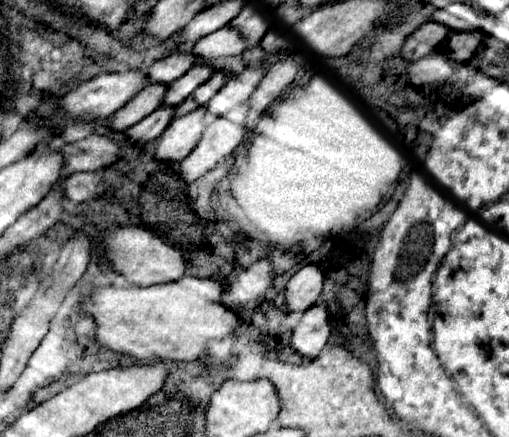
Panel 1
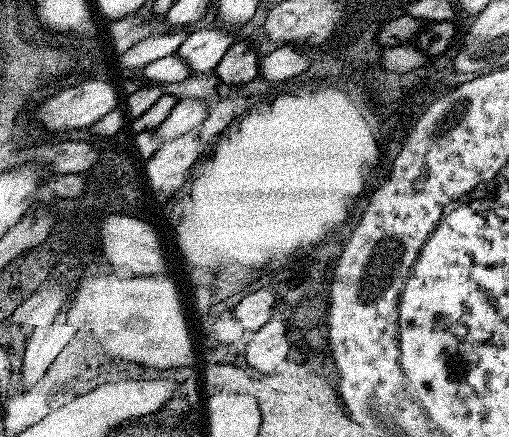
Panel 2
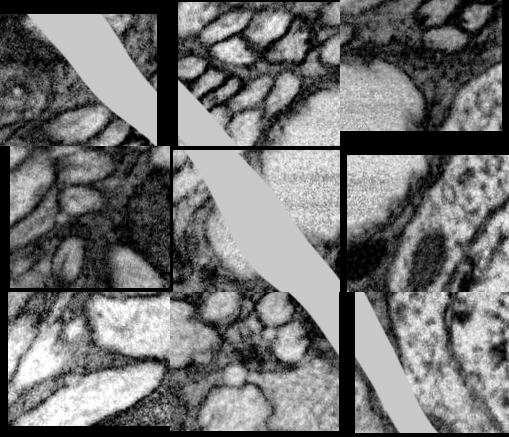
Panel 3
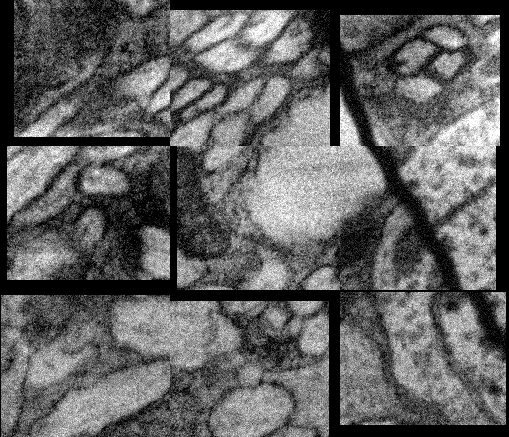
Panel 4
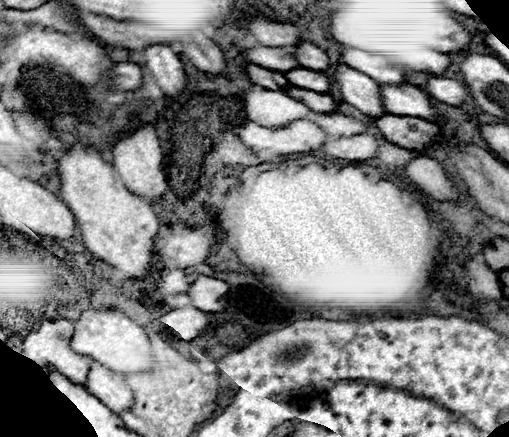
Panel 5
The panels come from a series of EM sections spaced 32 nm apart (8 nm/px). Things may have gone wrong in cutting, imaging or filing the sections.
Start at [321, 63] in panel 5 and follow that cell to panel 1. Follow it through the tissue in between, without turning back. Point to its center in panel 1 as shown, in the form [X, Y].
[175, 67]

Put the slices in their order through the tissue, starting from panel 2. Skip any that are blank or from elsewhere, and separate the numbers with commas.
2, 1, 3, 4, 5

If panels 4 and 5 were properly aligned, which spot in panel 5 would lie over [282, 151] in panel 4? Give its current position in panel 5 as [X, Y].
[293, 182]

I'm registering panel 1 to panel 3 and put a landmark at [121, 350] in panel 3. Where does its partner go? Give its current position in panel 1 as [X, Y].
[132, 347]

